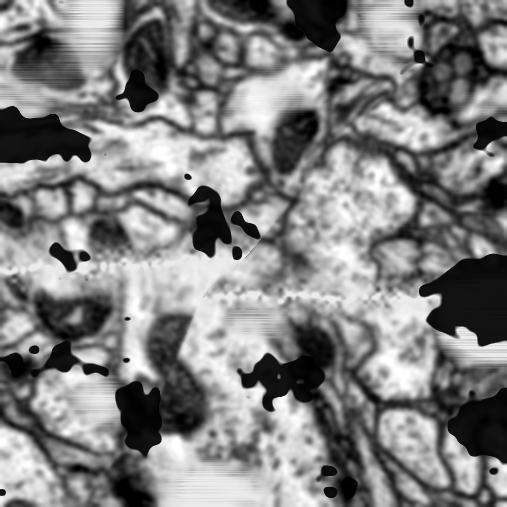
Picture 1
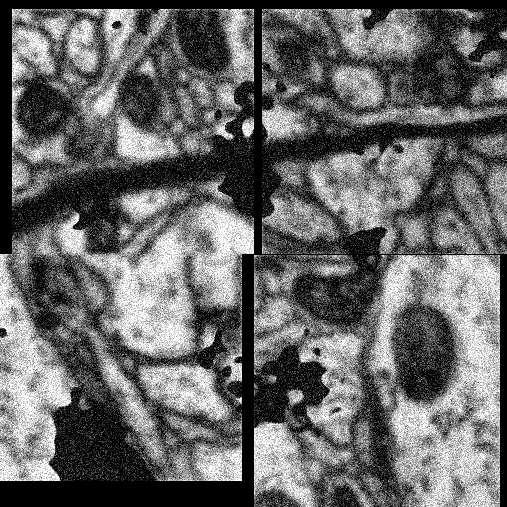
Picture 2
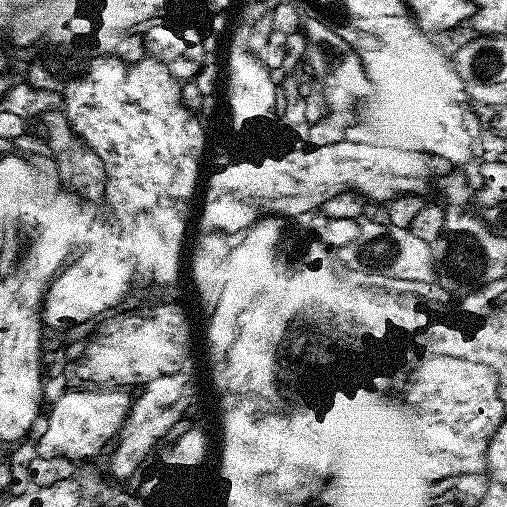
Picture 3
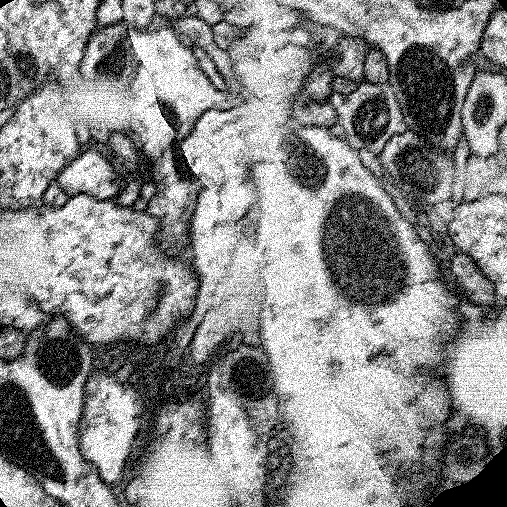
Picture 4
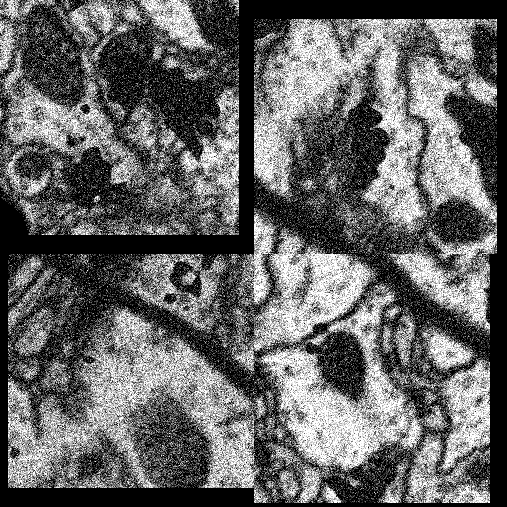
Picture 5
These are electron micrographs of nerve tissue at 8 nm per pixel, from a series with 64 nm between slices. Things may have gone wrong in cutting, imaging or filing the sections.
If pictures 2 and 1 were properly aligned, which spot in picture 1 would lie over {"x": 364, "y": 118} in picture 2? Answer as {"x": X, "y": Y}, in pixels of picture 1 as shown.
{"x": 393, "y": 66}

